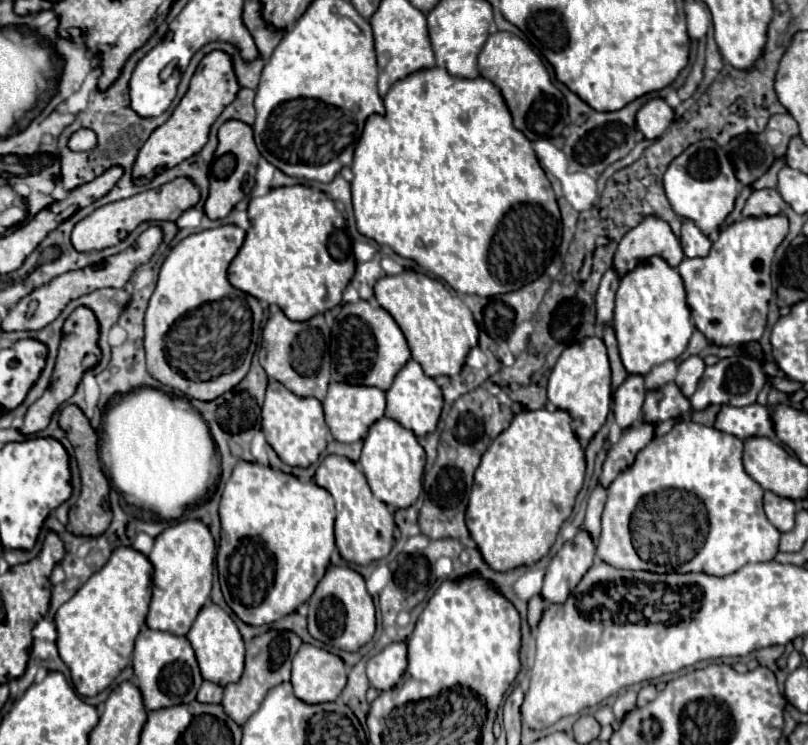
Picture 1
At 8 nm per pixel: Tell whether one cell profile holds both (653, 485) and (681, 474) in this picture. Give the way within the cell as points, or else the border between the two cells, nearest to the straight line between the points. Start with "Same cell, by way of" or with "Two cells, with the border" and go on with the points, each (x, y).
Same cell, by way of (667, 477)

